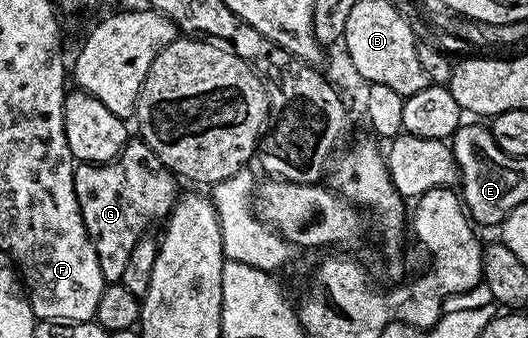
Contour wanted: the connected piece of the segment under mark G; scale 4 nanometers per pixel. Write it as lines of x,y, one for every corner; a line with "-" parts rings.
130,139
121,148
121,154
113,158
111,163
81,163
73,170
75,179
75,199
79,203
79,211
83,215
83,223
87,227
87,235
95,247
95,255
99,255
99,271
103,271
103,279
107,283
120,282
123,267
127,267
127,258
139,239
150,232
149,225
164,222
173,212
179,200
177,193
178,178
151,151
146,141

